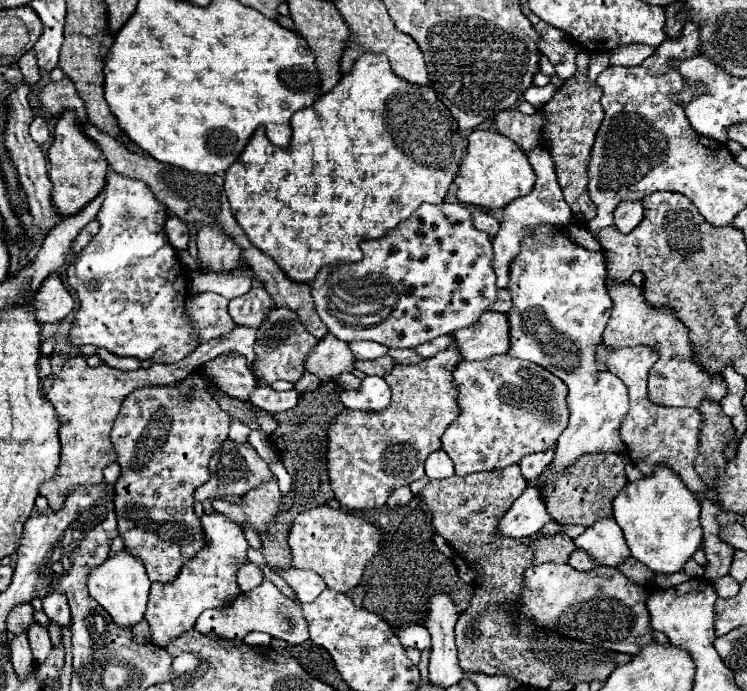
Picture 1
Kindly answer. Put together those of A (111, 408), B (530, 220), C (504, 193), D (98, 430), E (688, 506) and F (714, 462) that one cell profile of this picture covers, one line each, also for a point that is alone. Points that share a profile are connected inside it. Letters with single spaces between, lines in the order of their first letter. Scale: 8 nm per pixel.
A D
B
C
E
F

